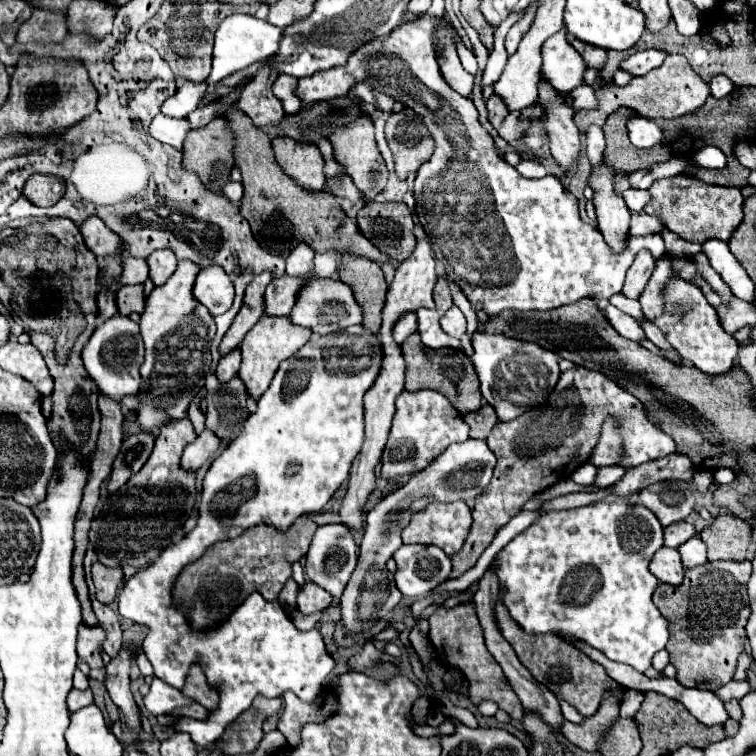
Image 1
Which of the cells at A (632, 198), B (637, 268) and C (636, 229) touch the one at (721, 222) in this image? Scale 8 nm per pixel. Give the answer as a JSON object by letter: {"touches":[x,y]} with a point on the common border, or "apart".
{"A":{"touches":[649,200]},"B":"apart","C":{"touches":[657,217]}}

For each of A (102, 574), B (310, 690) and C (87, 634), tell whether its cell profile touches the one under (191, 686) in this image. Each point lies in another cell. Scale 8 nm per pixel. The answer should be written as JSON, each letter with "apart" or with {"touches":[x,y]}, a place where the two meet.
{"A":"apart","B":{"touches":[206,682]},"C":"apart"}

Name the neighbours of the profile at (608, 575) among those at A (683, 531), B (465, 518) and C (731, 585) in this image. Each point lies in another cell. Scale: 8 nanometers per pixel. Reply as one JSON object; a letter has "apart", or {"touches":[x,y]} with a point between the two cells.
{"A":{"touches":[663,536]},"B":"apart","C":{"touches":[661,615]}}

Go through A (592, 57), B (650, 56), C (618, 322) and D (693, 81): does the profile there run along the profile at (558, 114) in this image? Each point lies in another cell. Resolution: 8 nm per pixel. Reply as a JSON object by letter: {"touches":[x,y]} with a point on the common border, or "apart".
{"A":"apart","B":"apart","C":"apart","D":{"touches":[574,121]}}

